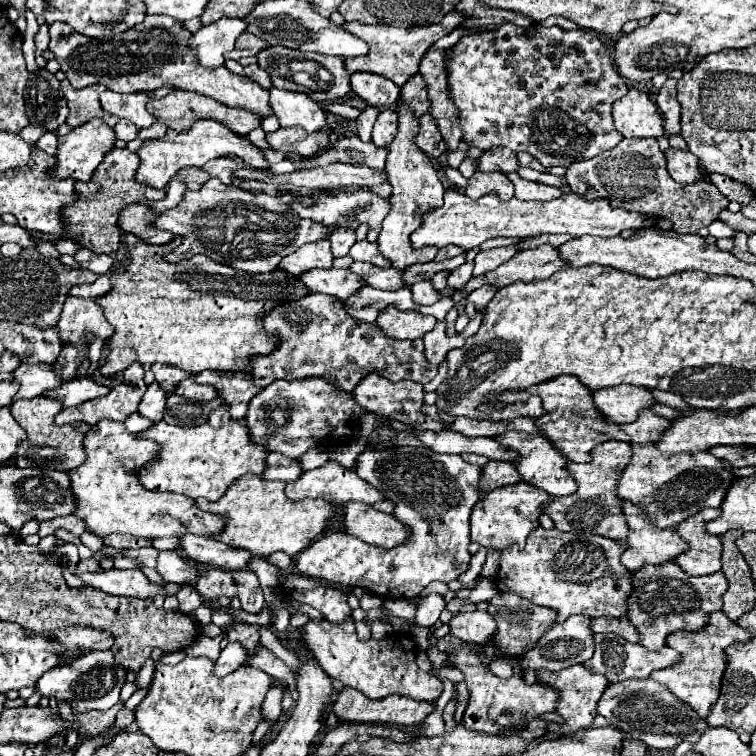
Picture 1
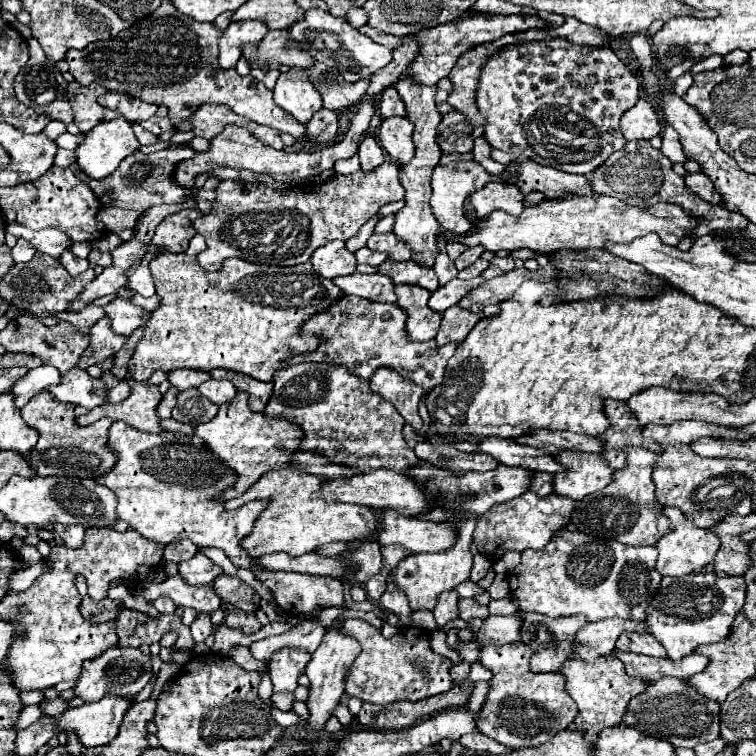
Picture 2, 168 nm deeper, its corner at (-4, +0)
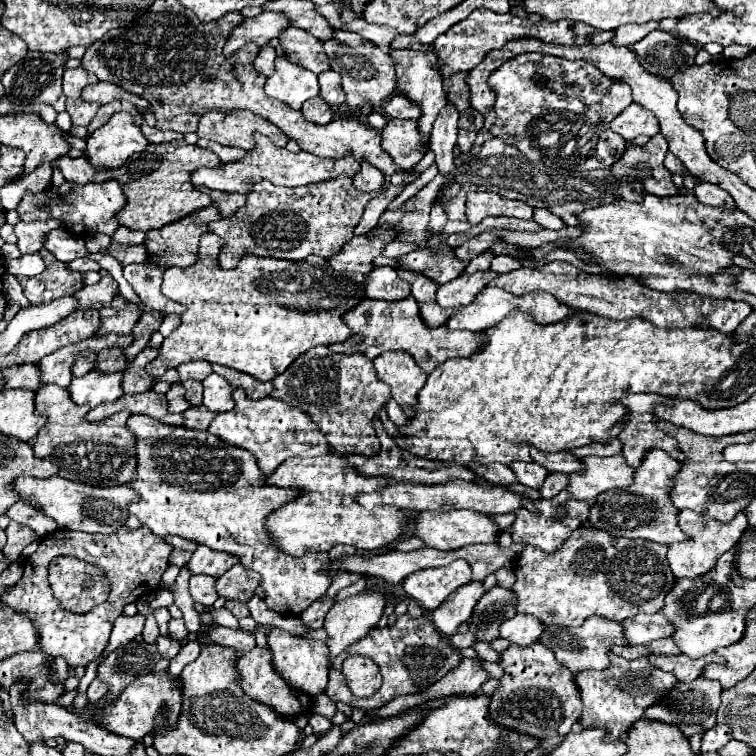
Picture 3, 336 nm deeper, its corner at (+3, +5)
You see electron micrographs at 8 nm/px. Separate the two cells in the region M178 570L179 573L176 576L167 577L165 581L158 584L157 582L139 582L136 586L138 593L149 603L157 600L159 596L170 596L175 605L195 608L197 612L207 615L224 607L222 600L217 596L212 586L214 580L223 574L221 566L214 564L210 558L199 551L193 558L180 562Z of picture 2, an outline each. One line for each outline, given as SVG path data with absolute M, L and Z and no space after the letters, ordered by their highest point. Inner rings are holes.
M197 552L193 558L180 562L178 570L183 579L192 585L212 584L217 577L223 574L223 568L214 564L202 552Z
M183 576L167 577L163 582L139 582L136 589L140 596L152 603L159 596L170 596L177 606L195 608L199 613L211 615L223 608L222 600L215 593L212 584L192 585L183 579Z

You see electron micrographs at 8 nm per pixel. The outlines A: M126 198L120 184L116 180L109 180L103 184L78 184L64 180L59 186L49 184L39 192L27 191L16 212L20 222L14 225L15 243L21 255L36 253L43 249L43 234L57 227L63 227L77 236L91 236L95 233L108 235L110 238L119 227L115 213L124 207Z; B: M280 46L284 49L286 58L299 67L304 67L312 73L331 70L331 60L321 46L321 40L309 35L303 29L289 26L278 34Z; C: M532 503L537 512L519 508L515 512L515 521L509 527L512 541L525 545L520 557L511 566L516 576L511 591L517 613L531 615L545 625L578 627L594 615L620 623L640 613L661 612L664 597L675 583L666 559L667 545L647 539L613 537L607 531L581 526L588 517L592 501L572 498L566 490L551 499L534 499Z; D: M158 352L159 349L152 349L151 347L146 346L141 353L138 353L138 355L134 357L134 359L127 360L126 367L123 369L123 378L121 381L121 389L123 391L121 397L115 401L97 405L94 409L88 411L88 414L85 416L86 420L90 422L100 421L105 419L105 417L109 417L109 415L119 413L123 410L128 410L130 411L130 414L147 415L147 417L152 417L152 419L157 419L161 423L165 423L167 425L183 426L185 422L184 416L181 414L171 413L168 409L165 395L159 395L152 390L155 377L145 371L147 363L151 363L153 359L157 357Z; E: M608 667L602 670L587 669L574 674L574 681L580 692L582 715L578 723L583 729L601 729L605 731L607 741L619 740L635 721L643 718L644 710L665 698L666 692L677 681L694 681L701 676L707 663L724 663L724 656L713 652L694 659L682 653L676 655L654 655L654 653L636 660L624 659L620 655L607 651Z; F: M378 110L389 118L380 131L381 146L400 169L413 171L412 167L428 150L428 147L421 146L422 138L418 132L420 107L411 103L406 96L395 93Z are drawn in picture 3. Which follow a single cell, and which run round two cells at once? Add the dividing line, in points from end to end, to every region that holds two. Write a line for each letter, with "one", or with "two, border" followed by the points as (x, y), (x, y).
A: two, border (20, 220), (56, 219), (61, 225)
B: one
C: two, border (580, 527), (576, 528), (559, 546), (549, 552), (537, 546), (525, 545)
D: two, border (151, 388), (141, 392), (123, 394)
E: two, border (647, 656), (646, 658), (654, 666), (671, 672), (677, 680)
F: two, border (389, 118), (399, 117), (416, 120)

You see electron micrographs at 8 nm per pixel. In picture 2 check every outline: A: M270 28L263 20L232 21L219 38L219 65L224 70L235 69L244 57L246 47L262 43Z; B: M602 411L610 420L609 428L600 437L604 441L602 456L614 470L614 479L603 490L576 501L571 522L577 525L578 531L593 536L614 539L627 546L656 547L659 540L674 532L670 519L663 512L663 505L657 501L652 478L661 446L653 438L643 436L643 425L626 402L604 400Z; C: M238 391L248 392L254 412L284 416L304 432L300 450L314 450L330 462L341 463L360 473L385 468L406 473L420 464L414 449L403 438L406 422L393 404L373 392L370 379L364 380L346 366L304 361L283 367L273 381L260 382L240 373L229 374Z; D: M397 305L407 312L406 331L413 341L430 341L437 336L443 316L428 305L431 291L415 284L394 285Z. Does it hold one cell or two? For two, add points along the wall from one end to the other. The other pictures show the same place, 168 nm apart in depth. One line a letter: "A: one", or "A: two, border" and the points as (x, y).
A: one
B: two, border (659, 453), (641, 445), (628, 445), (623, 450), (626, 465), (614, 471)
C: two, border (273, 381), (271, 395), (263, 408), (264, 410)
D: one

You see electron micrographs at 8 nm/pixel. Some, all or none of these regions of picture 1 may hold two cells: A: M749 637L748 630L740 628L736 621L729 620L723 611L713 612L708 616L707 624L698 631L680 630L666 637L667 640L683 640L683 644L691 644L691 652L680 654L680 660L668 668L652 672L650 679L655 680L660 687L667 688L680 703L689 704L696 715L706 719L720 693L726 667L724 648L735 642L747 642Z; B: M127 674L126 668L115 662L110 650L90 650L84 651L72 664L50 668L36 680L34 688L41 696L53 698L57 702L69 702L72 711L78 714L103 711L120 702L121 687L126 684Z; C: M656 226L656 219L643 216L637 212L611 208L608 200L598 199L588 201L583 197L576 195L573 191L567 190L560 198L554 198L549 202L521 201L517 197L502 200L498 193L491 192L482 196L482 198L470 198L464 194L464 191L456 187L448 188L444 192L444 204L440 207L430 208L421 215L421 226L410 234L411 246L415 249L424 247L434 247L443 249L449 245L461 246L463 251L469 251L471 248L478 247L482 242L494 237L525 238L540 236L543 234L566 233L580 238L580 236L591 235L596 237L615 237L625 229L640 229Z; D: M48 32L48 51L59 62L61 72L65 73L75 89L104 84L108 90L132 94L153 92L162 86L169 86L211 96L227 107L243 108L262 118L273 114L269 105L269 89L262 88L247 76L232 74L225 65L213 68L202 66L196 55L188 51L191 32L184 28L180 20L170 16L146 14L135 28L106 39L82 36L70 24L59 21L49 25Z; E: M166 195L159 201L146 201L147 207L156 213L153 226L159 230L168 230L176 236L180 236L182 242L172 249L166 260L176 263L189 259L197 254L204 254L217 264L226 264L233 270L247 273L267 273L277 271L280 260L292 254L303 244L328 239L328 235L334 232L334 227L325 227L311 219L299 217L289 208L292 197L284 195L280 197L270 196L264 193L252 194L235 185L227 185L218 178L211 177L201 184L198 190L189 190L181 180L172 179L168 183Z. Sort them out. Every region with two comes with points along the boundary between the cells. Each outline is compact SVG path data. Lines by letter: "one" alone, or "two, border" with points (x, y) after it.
A: one
B: one
C: one
D: one
E: two, border (188, 189), (173, 207), (155, 212)

